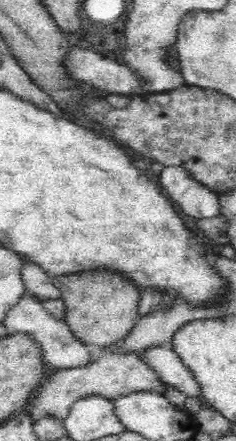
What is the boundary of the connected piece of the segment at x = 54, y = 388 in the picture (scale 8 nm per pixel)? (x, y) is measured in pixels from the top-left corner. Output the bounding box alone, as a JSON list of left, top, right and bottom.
[25,347,168,424]

